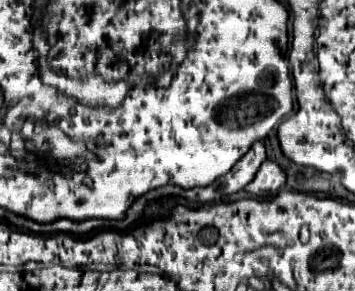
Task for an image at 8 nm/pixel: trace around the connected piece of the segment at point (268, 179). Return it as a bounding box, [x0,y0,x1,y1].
[246,161,286,197]

